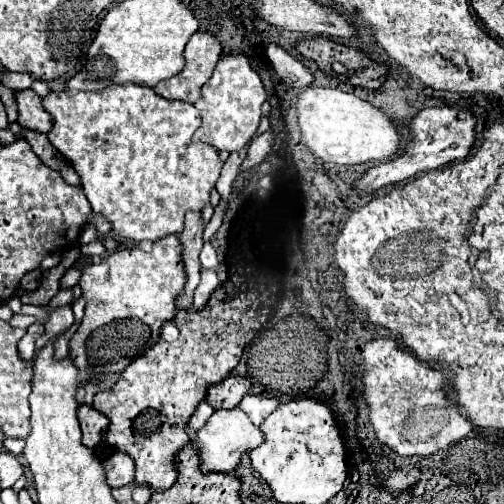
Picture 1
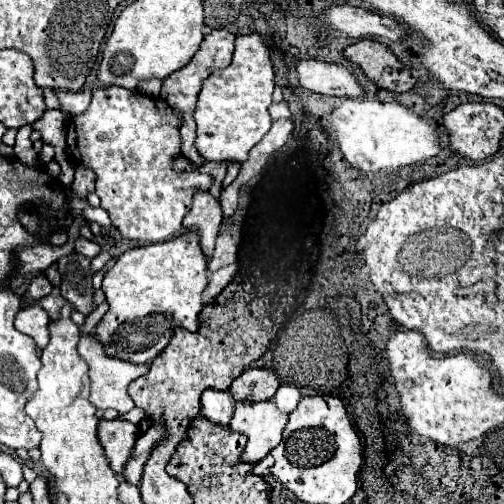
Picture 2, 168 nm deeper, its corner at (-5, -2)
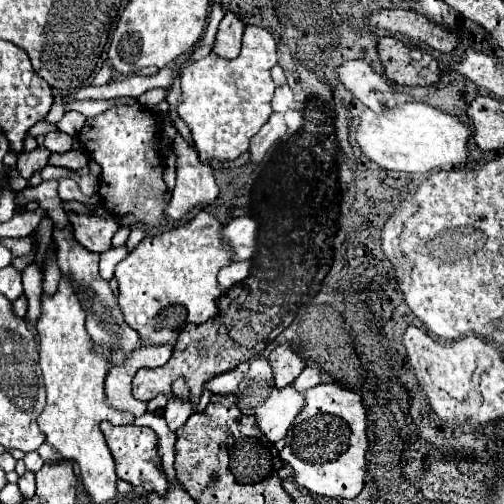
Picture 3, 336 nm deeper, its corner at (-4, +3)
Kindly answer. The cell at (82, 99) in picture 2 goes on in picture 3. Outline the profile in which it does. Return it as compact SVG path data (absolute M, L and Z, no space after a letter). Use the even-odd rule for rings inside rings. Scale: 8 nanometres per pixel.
M105 62L100 71L98 71L94 76L92 85L100 86L108 83L109 82L108 80L111 79L112 70L113 68L111 67L111 65L108 62Z

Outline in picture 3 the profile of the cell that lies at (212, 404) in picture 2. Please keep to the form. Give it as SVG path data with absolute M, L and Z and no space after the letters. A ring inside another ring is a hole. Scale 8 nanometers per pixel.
M233 369L233 371L227 371L227 373L215 375L213 379L209 379L205 383L205 389L211 395L233 395L233 393L237 393L237 385L239 385L241 377L243 375L241 375L239 369Z

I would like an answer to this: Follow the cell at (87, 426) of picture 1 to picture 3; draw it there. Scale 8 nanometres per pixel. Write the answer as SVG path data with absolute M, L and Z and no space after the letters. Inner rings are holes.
M107 421L101 423L101 431L105 435L105 441L111 449L111 455L117 465L119 479L131 483L133 487L141 487L145 493L157 491L163 495L167 491L167 479L159 471L161 457L157 453L157 435L149 427L137 427L137 425L111 425Z

